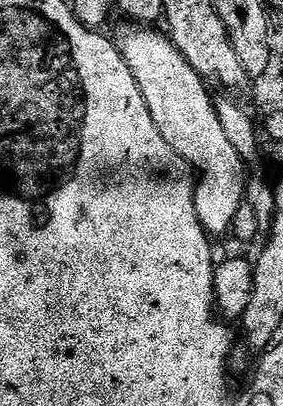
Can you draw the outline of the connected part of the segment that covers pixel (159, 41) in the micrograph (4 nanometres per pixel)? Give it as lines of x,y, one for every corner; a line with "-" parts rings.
135,29
121,42
123,59
129,65
129,73
145,97
149,117
157,125
157,133
167,143
167,150
172,156
184,159
195,170
199,180
193,183
195,208
201,225
208,236
227,235
233,225
233,216
245,201
245,178
239,170
245,167
239,158
237,149
229,145
225,129
221,129
221,117
216,104
211,103
208,84
196,73
193,65
185,61
170,38
162,30

